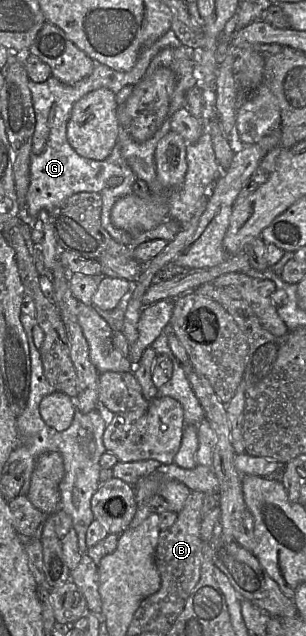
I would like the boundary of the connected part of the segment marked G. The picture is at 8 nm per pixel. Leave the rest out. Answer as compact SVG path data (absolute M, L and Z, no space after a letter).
M169 29L140 53L135 65L129 71L116 71L106 65L94 62L92 73L72 85L63 84L53 76L41 83L28 81L36 120L30 154L30 184L23 207L23 215L28 221L33 220L42 209L52 211L54 207L74 194L94 192L98 193L102 199L101 225L115 241L128 247L136 247L154 239L170 242L175 238L181 225L171 218L167 218L149 231L126 231L115 227L110 218L111 209L118 199L132 193L132 185L137 177L123 158L117 142L106 159L101 161L88 159L77 154L70 146L66 129L72 108L80 98L100 88L109 89L117 94L127 85L136 85L144 77L150 61L159 51L165 48L177 48L180 45L174 32Z

